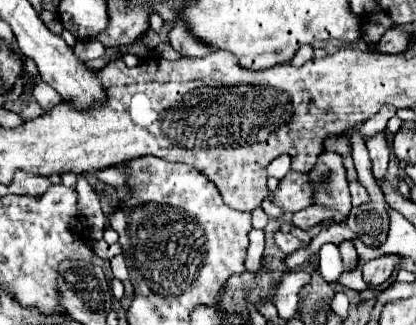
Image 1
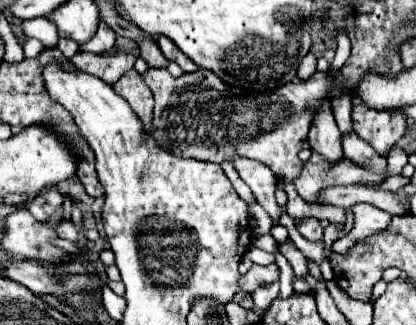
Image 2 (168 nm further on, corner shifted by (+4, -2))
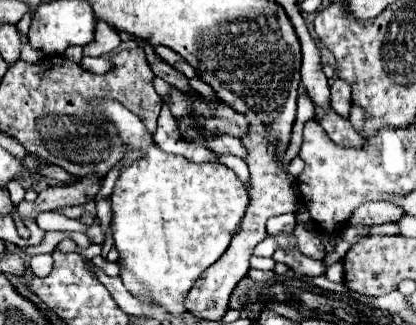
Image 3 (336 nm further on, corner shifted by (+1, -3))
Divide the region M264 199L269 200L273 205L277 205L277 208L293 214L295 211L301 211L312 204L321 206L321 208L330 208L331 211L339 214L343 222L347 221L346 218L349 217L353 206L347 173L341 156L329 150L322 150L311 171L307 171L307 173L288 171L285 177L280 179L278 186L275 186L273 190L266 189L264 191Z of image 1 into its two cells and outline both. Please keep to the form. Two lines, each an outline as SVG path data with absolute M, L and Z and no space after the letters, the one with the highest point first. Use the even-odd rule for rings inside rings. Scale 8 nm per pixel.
M322 150L307 177L313 188L311 201L321 208L330 208L347 221L352 209L351 193L346 169L338 153Z
M290 170L280 179L278 186L275 186L273 190L264 191L264 199L277 205L277 208L294 214L295 211L301 211L313 204L312 194L313 188L307 173Z

